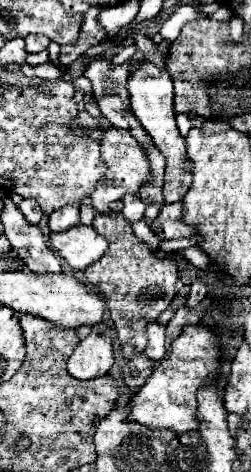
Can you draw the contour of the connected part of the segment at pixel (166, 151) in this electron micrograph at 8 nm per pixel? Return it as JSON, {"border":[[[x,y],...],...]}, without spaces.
{"border":[[[143,62],[139,70],[135,70],[129,76],[129,96],[131,96],[131,108],[135,116],[139,118],[141,126],[147,130],[147,134],[153,138],[155,146],[161,150],[161,154],[167,160],[167,170],[165,170],[165,188],[163,196],[165,202],[179,202],[187,194],[191,182],[193,182],[193,164],[191,158],[187,156],[185,148],[185,138],[179,134],[177,124],[175,124],[175,110],[173,110],[173,84],[171,76],[167,70],[153,66],[151,62]]]}

